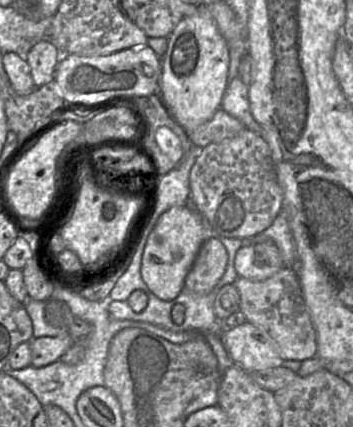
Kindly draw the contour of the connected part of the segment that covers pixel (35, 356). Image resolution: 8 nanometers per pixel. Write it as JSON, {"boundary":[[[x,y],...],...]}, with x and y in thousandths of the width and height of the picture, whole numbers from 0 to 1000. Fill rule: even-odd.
{"boundary":[[[195,782],[93,792],[85,801],[88,857],[116,862],[164,845],[201,815],[207,803],[210,794]]]}

